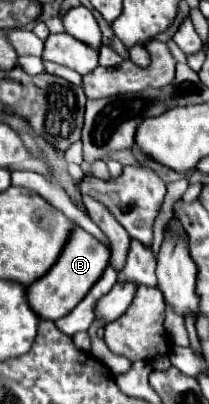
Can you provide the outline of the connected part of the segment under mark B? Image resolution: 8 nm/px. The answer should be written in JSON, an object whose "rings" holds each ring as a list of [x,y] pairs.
{"rings":[[[74,228],[56,266],[50,268],[48,274],[44,274],[40,280],[30,284],[26,296],[30,296],[30,304],[34,304],[34,308],[38,308],[38,312],[42,312],[42,318],[58,320],[64,314],[68,314],[88,294],[88,290],[98,282],[98,278],[106,270],[108,262],[110,262],[108,246],[104,242],[96,240],[94,236],[90,236],[86,230]]]}

